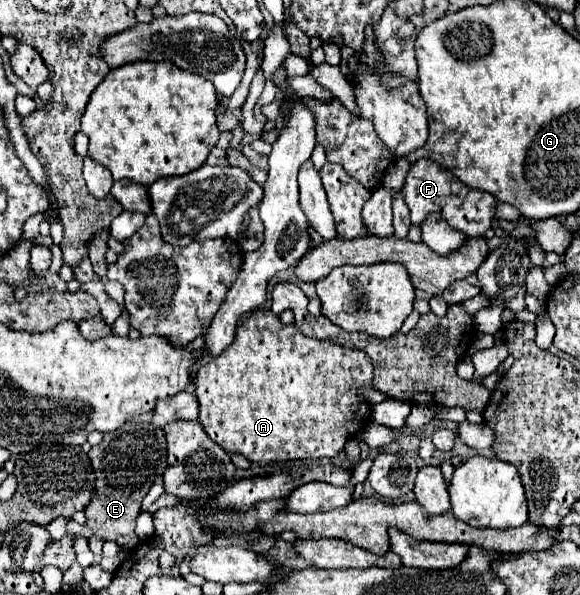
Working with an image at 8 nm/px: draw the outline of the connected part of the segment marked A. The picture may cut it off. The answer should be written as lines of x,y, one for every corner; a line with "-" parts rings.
259,308
255,312
251,312
251,316
237,328
237,336
235,336
235,342
231,344
231,348
223,350
219,356
211,358
209,362
205,362
197,374
195,374
195,394
199,398
199,424
203,426
203,430
207,432
207,436
219,444
225,452
229,454
241,454
245,456
249,462
253,464
259,464
259,466
267,466
271,462
285,462
285,460
317,460
317,458
333,458
337,456
345,442
355,438
361,428
365,428
369,424
369,416
371,416
371,410
369,410
369,404
363,402
359,398
359,388
363,386
371,386
371,378
373,378
373,364
369,360
369,356
365,352
359,352
359,350
351,350
351,348
343,348
343,346
337,346
337,344
327,344
327,342
319,342
319,340
311,340
307,336
303,336
295,324
283,324
279,320
279,316
275,316
271,310
265,310
265,308

